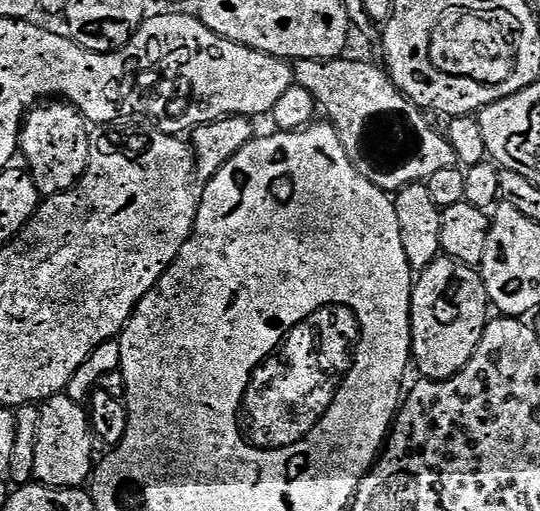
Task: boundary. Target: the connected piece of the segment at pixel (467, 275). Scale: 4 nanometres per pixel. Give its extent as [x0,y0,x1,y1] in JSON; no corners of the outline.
[412,256,489,380]

